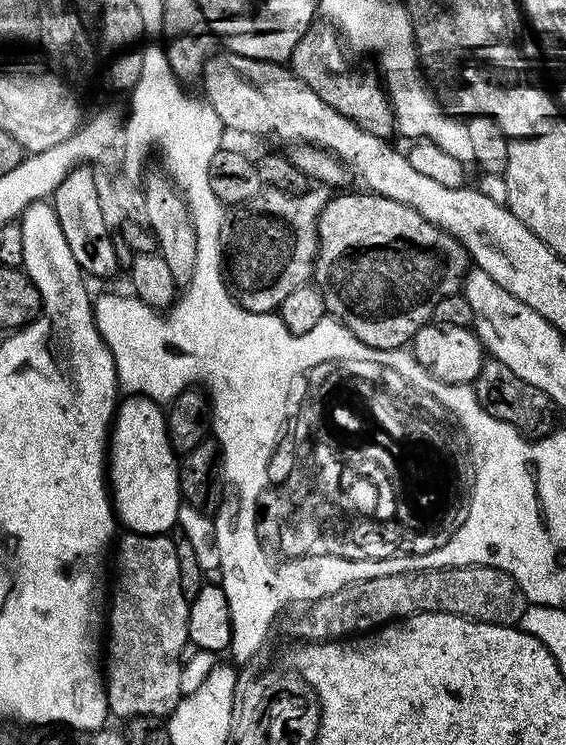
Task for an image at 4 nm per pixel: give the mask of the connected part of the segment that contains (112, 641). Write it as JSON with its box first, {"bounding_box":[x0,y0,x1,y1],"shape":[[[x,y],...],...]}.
{"bounding_box":[106,532,189,718],"shape":[[[128,532],[120,540],[120,545],[114,548],[114,560],[116,556],[116,589],[110,592],[110,607],[106,612],[106,691],[108,694],[108,710],[113,717],[124,716],[159,716],[167,718],[176,709],[176,704],[182,695],[179,688],[179,674],[182,665],[182,657],[185,655],[184,647],[189,647],[188,638],[188,606],[189,600],[182,594],[182,582],[178,570],[178,550],[174,546],[171,535],[161,534],[151,536],[141,532]]]}

